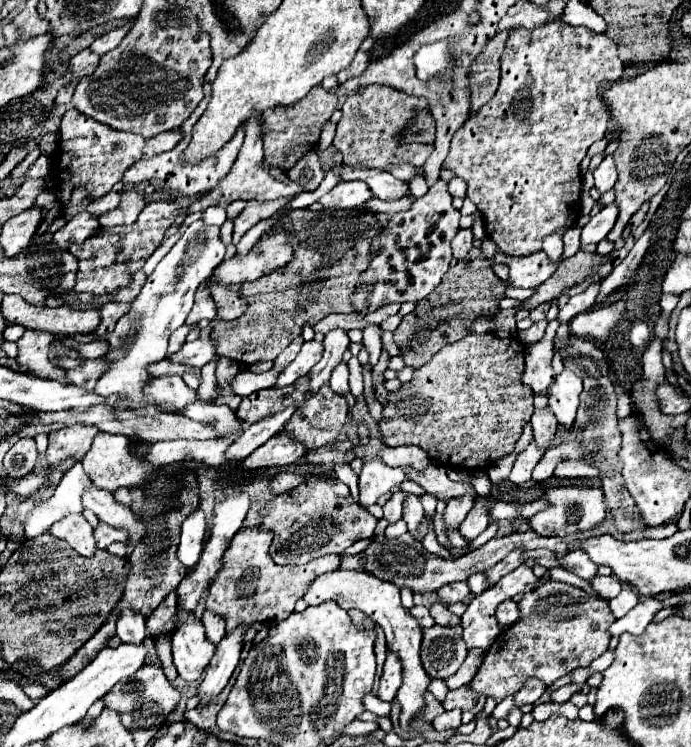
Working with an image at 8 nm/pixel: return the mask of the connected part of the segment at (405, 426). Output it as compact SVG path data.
M517 307L499 311L495 333L467 335L455 343L445 345L433 355L429 363L415 371L409 383L403 383L397 393L389 395L389 401L383 407L383 421L379 423L381 437L389 447L421 447L431 461L449 469L479 469L513 453L523 433L523 425L533 415L533 391L521 383L521 373L525 367L525 345L515 337L515 313Z

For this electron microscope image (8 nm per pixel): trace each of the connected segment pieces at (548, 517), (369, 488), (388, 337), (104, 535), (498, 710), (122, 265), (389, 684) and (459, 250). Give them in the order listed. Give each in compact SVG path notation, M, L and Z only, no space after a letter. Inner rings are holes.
M575 486L550 488L544 492L543 497L547 499L549 507L547 511L541 511L539 515L535 515L535 519L529 519L529 525L533 527L535 533L545 535L545 537L565 537L569 533L593 529L595 525L603 523L605 513L607 513L605 495L601 488Z
M369 461L359 475L359 505L375 505L383 493L389 493L393 485L405 479L401 467L389 467L383 461Z
M383 331L381 339L383 339L383 347L385 347L385 349L387 349L391 355L399 355L399 353L401 353L401 347L395 343L393 331Z
M99 523L95 529L93 529L93 535L95 535L95 541L97 541L97 547L99 549L107 549L113 541L127 541L127 533L125 531L117 531L105 523Z
M507 696L501 701L492 712L492 716L496 719L505 719L509 711L515 707L515 703L512 696Z
M153 201L153 203L145 205L145 209L139 213L135 223L113 227L109 231L99 229L83 245L73 245L69 251L79 261L75 291L107 295L117 287L129 285L131 275L135 271L139 271L143 267L143 263L149 259L149 255L159 247L159 241L161 241L165 229L175 221L177 215L179 215L179 205L169 203L169 201Z
M387 649L387 659L385 659L383 675L381 675L381 685L379 685L379 699L383 699L383 701L395 699L395 693L401 687L401 669L403 669L403 665L401 665L401 659L397 657L397 653Z
M461 229L453 241L451 241L451 249L453 249L453 257L455 259L463 259L469 249L471 249L471 241L473 241L473 233L469 229Z

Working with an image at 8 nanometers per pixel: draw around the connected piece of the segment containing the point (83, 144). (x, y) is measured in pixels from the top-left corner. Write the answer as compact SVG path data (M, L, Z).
M77 109L65 111L61 119L61 137L57 153L53 155L53 171L51 173L65 173L57 175L57 195L61 203L61 217L65 221L71 221L77 213L83 213L89 203L101 199L107 195L115 183L121 181L123 171L131 167L139 159L149 159L157 153L171 151L181 141L179 131L165 131L151 139L145 139L143 135L135 133L123 133L117 129L111 129Z

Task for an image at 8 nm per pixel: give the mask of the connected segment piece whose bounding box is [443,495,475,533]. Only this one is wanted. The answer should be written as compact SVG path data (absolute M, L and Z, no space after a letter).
M465 495L465 499L451 499L447 501L445 513L443 513L443 523L445 523L445 533L457 529L461 525L461 521L465 519L465 515L471 511L471 503L473 503L473 495Z

